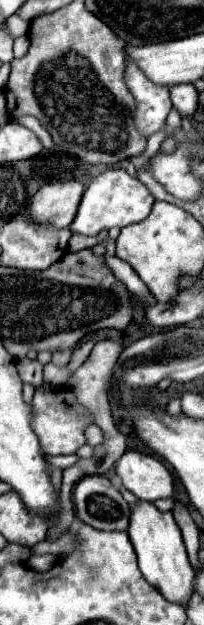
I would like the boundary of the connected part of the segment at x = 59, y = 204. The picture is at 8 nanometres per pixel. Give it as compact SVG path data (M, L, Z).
M78 180L70 182L50 182L44 184L30 200L30 220L36 224L48 224L54 228L68 228L70 220L74 220L74 212L78 210L78 200L82 200L84 184Z

